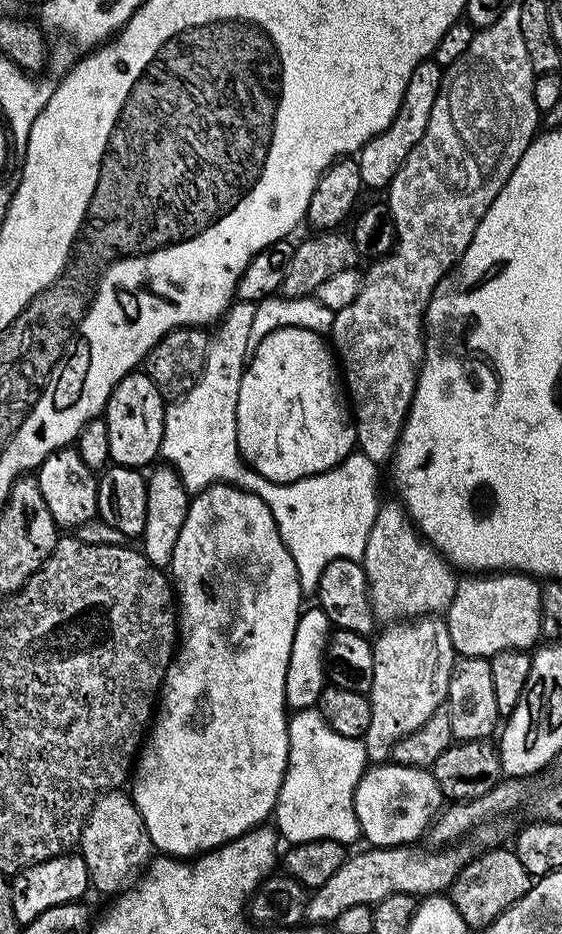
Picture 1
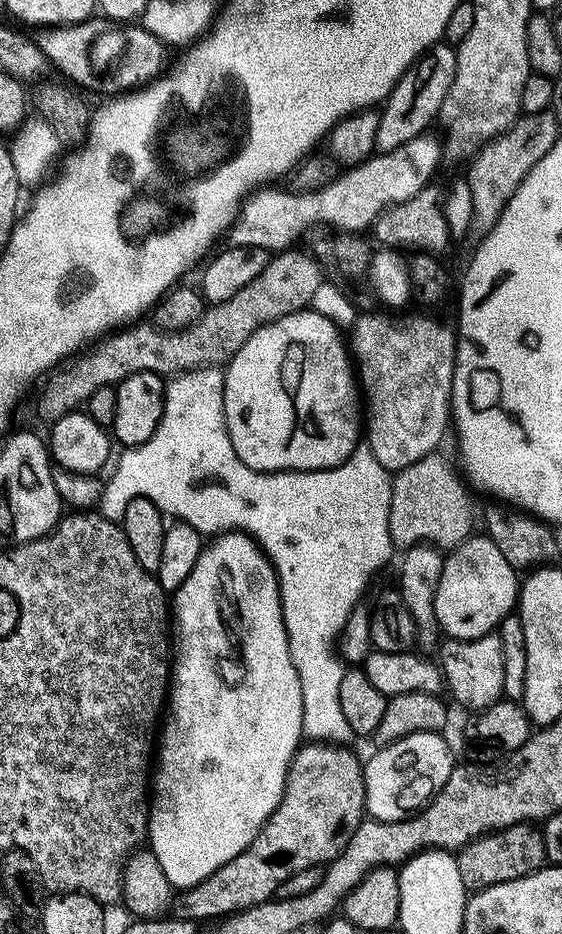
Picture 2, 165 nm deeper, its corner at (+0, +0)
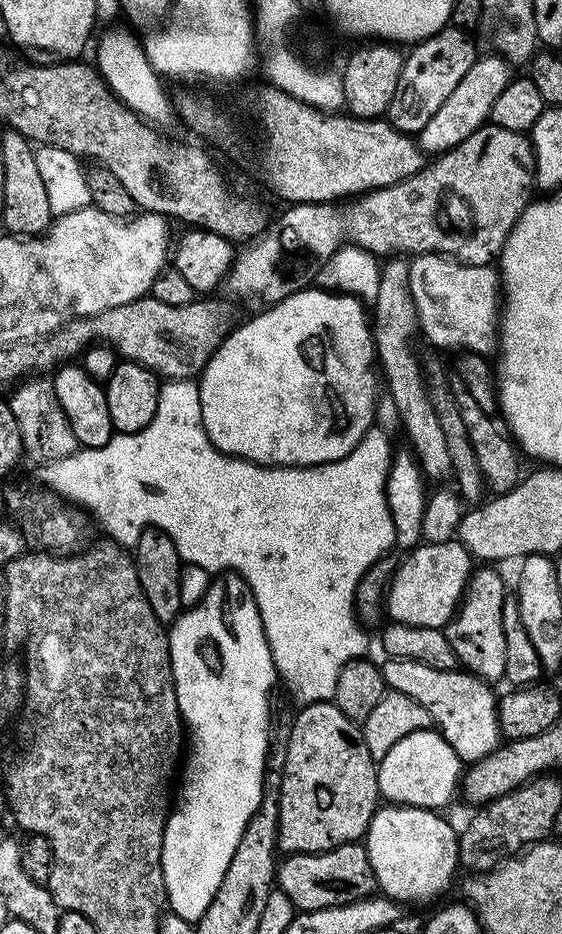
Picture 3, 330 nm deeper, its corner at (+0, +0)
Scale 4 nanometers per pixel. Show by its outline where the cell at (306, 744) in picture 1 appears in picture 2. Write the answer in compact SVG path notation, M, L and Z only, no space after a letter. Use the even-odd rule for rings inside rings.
M216 366L197 368L167 381L164 413L156 433L145 444L129 447L117 458L108 485L103 485L99 511L106 520L123 521L126 506L135 496L145 496L160 507L161 513L172 515L201 534L239 530L263 548L280 581L280 605L288 631L290 658L302 682L304 736L312 742L338 745L351 741L350 722L346 722L338 702L338 686L346 671L346 664L338 655L338 637L344 631L348 616L357 607L356 599L364 583L394 551L388 529L392 476L371 450L367 446L357 447L337 468L323 468L320 472L257 472L236 457L228 436L228 424L224 420L224 372ZM183 432L192 432L188 440L180 440Z

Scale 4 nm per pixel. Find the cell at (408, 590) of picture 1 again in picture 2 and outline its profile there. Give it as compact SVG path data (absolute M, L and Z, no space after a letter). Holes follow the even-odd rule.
M440 455L418 458L418 462L406 466L392 476L388 529L393 545L411 546L431 542L441 550L451 550L473 535L472 504L464 490L465 483L454 464L452 469L451 462Z

